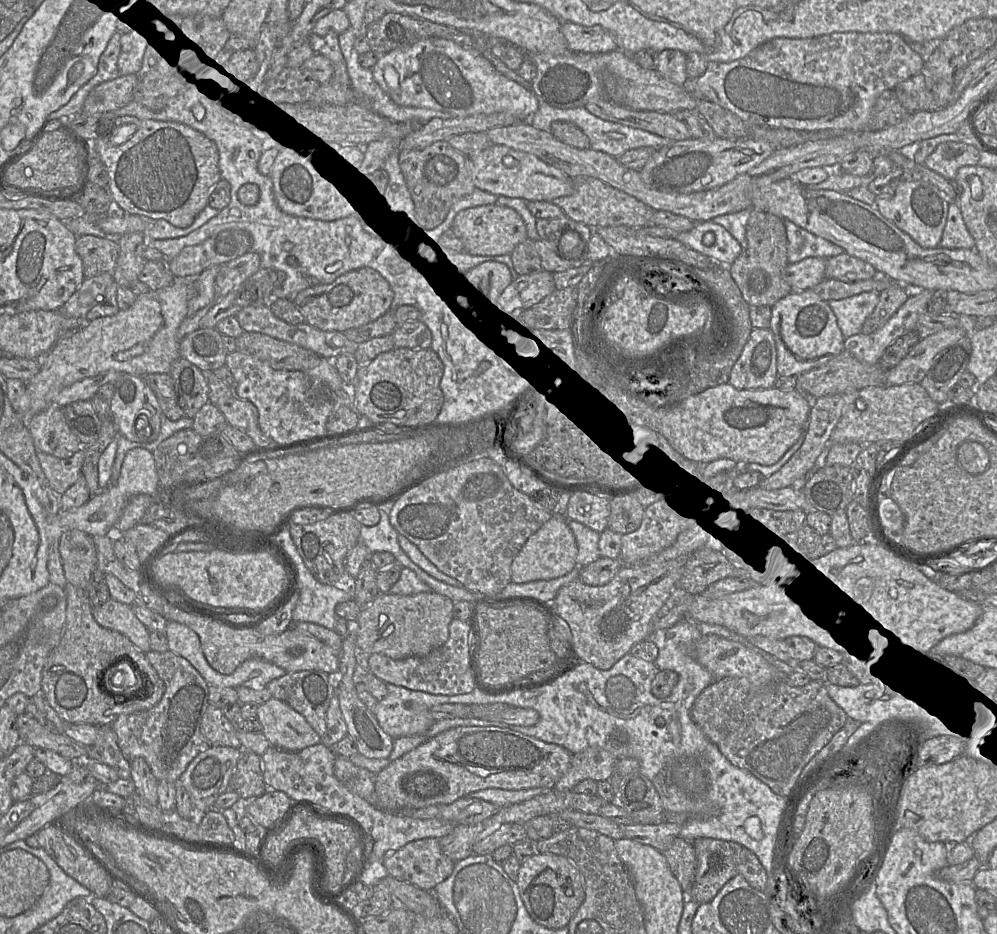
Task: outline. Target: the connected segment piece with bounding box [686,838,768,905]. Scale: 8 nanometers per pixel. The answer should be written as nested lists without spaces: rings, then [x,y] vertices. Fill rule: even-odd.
[[[697,838],[692,841],[695,849],[697,867],[694,884],[688,898],[704,904],[711,901],[722,887],[736,875],[742,875],[746,881],[759,891],[766,890],[768,875],[758,857],[739,843],[713,838]]]

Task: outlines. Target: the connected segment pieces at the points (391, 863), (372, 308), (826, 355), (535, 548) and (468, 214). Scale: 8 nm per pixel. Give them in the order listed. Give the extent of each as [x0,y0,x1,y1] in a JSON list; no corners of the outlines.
[[383,838,455,891],[293,267,393,332],[770,289,844,377],[511,515,578,583],[452,204,527,256]]

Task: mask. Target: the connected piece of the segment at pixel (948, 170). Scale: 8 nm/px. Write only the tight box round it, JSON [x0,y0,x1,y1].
[925,141,981,181]

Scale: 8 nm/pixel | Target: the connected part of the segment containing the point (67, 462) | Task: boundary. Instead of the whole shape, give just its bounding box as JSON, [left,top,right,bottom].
[36,447,83,495]

